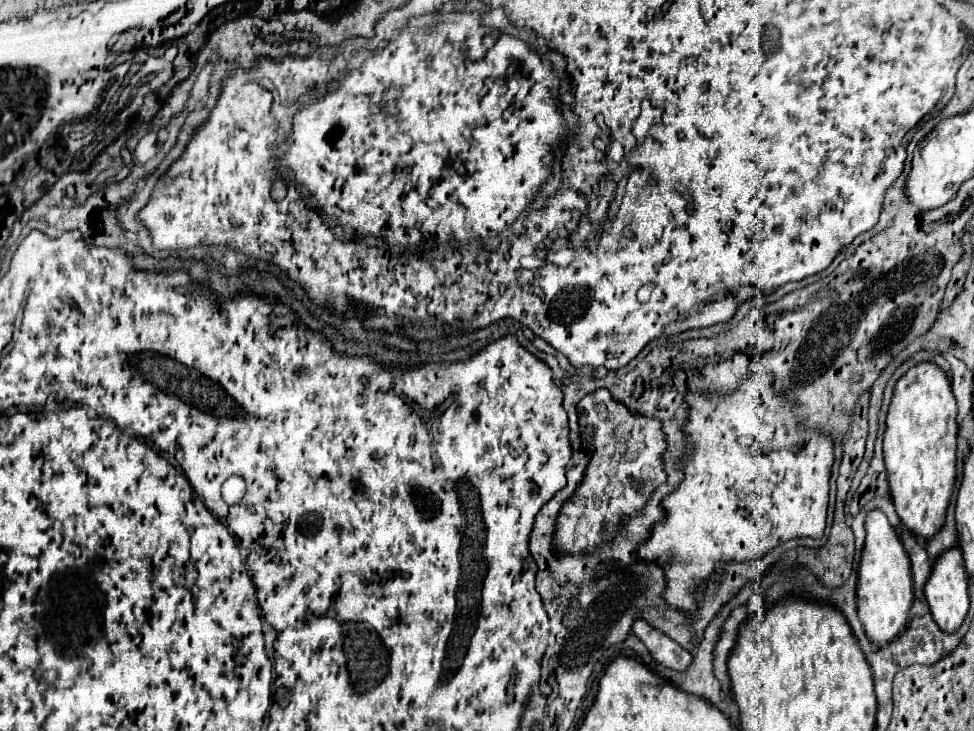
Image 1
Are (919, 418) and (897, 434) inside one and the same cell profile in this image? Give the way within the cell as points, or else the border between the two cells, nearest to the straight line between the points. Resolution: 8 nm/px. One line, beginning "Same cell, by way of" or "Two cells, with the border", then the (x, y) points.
Same cell, by way of (910, 424)

